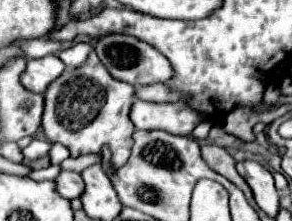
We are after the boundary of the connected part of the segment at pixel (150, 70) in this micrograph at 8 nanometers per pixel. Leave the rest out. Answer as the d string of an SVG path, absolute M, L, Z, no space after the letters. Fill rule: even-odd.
M116 33L104 35L102 39L96 41L94 49L100 61L106 65L108 73L118 81L126 81L130 85L150 85L150 83L162 83L172 75L170 61L160 51L156 51L154 47L132 35L116 35Z

